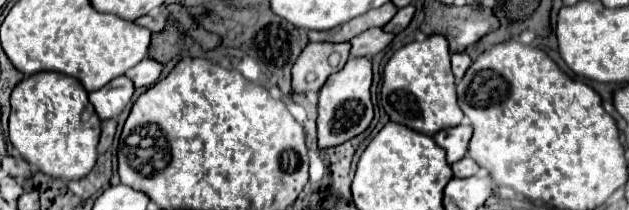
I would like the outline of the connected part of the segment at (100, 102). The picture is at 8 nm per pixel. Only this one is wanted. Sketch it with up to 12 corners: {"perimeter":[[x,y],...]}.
{"perimeter":[[119,76],[89,100],[99,118],[117,118],[131,96],[133,82]]}

